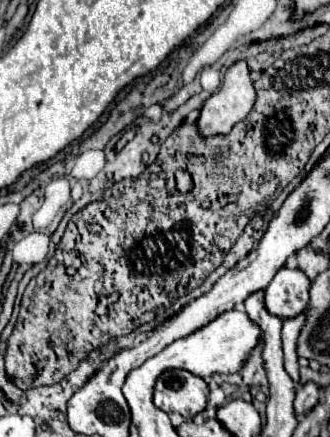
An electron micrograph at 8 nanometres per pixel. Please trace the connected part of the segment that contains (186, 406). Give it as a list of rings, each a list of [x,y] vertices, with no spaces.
[[[169,369],[155,383],[153,403],[165,413],[179,413],[191,419],[205,409],[207,391],[209,387],[201,377],[185,369]]]

